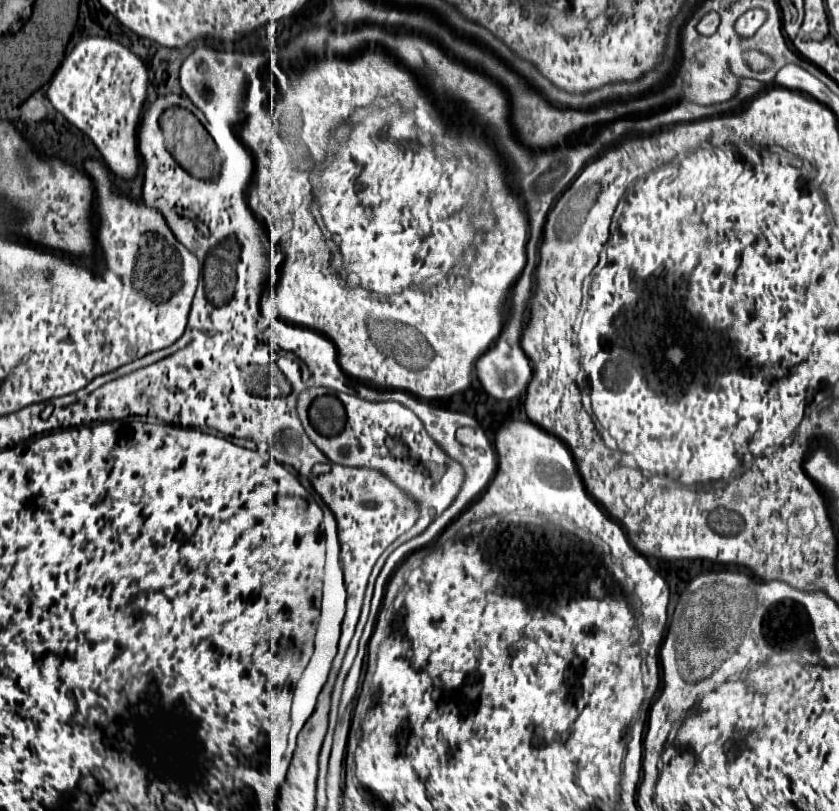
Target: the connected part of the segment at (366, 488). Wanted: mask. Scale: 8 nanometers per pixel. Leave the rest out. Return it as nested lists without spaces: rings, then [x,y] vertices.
[[[330,463],[330,471],[314,477],[312,487],[324,499],[338,521],[338,539],[340,539],[340,559],[344,567],[346,591],[350,597],[350,589],[362,587],[366,591],[368,577],[372,573],[374,563],[384,553],[384,549],[396,541],[404,531],[408,531],[418,519],[418,505],[396,485],[390,483],[382,473],[370,469],[350,469],[344,465]]]

